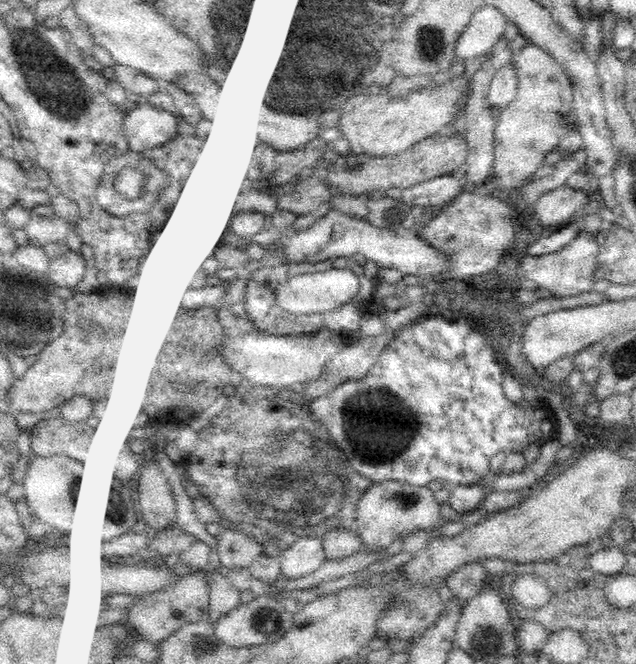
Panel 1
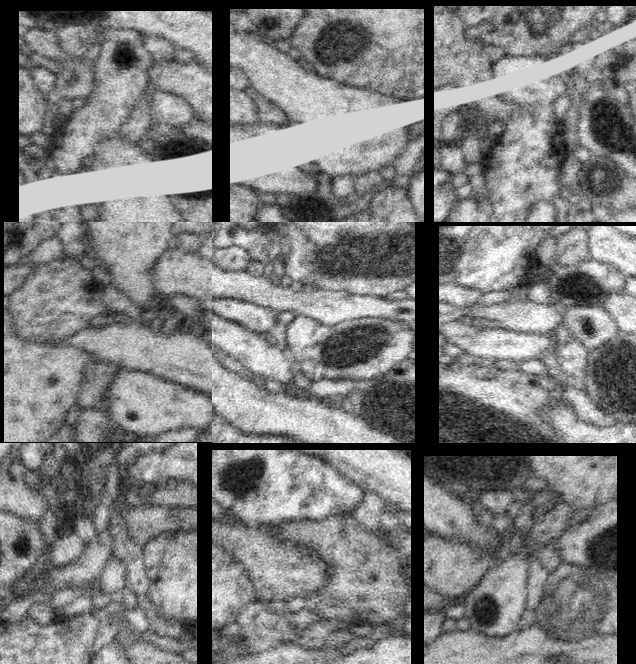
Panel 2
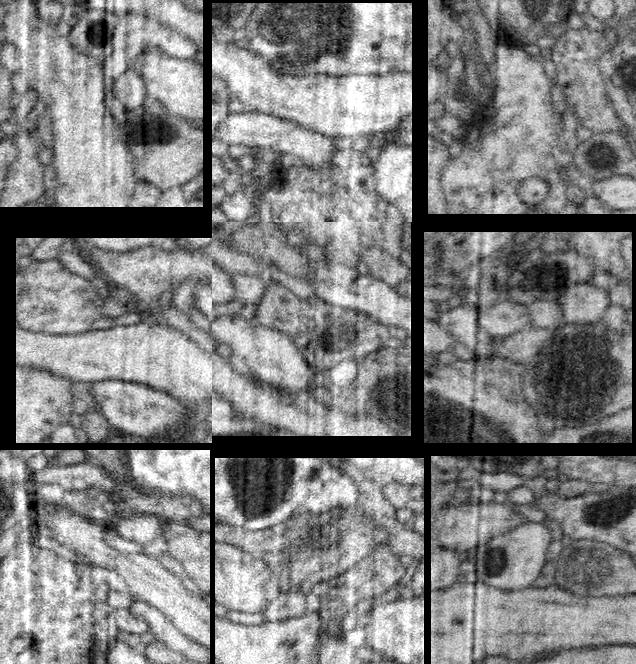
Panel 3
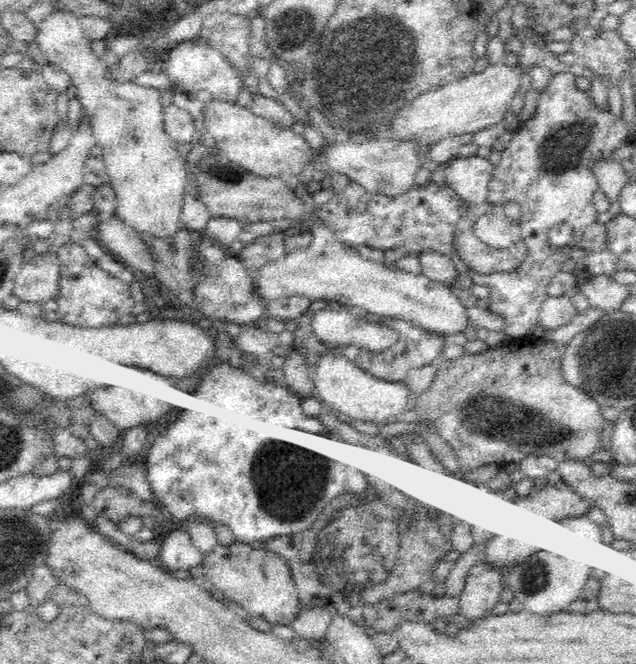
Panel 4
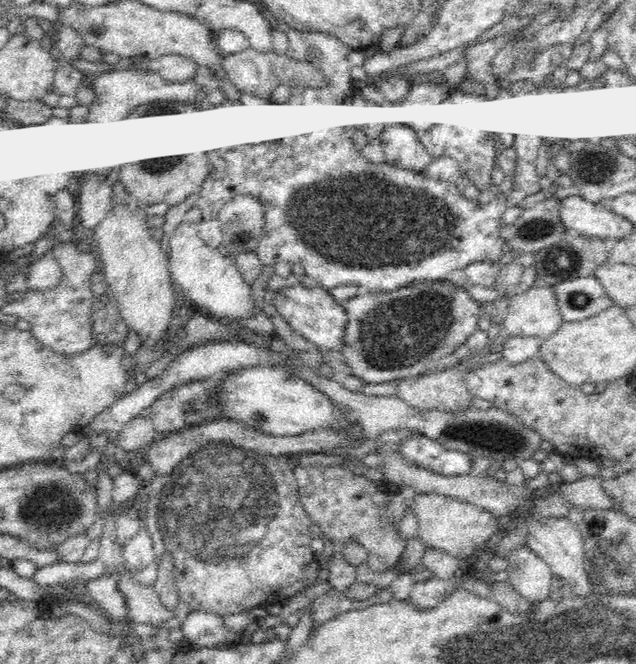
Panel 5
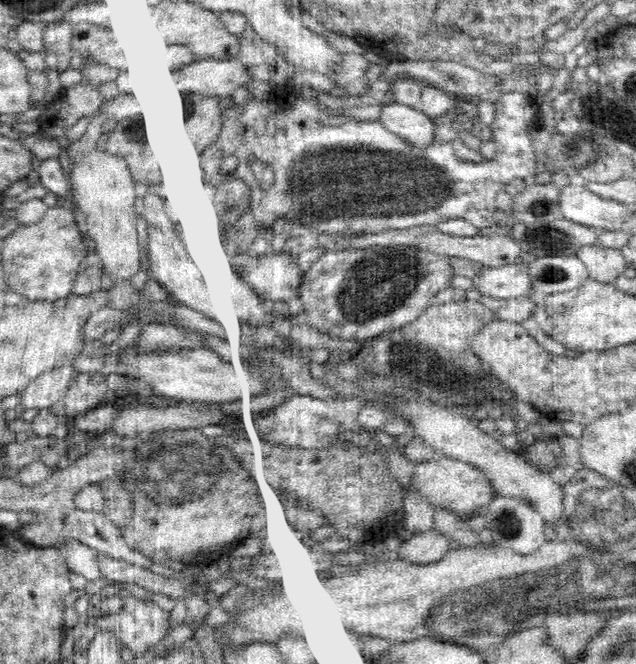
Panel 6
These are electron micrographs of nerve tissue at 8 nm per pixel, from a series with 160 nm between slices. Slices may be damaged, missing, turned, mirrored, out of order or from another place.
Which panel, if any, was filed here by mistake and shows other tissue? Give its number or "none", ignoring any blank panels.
none

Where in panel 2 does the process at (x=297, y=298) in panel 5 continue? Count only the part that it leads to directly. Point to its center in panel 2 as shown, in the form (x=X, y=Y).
(x=252, y=316)

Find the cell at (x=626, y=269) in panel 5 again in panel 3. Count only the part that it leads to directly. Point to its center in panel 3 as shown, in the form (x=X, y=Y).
(x=584, y=304)

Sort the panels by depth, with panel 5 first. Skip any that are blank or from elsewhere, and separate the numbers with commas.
5, 6, 2, 3, 4, 1

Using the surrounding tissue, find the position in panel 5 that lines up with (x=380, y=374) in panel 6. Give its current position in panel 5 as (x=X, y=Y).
(x=395, y=417)

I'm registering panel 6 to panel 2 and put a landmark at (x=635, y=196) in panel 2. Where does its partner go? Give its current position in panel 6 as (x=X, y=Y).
(x=616, y=158)

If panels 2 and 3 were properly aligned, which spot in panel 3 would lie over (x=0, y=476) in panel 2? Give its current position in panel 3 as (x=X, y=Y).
(x=17, y=459)

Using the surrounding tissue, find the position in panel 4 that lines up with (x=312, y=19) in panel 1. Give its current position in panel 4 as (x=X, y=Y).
(x=362, y=57)

